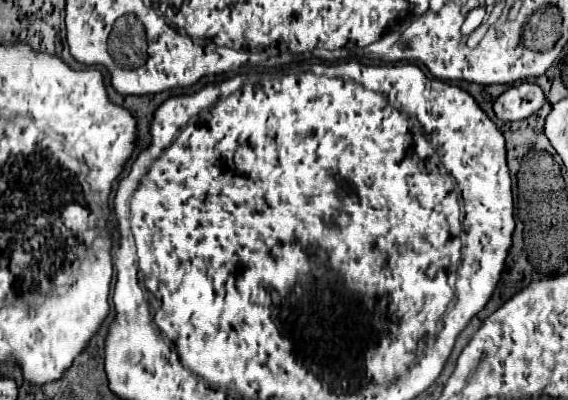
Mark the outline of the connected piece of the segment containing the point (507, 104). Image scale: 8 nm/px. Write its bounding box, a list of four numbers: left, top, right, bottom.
[494,81,546,121]

